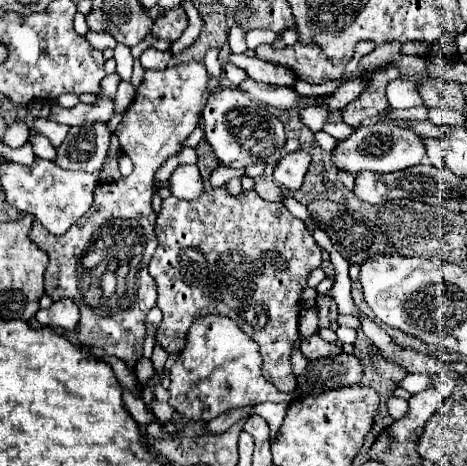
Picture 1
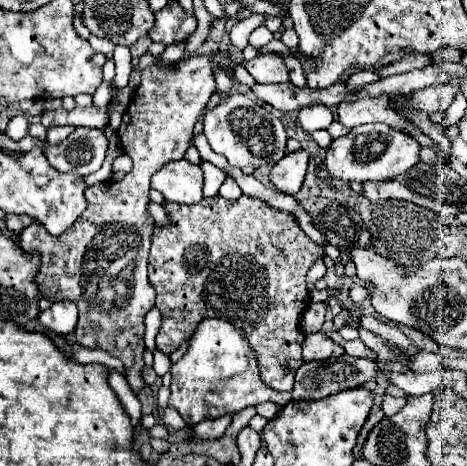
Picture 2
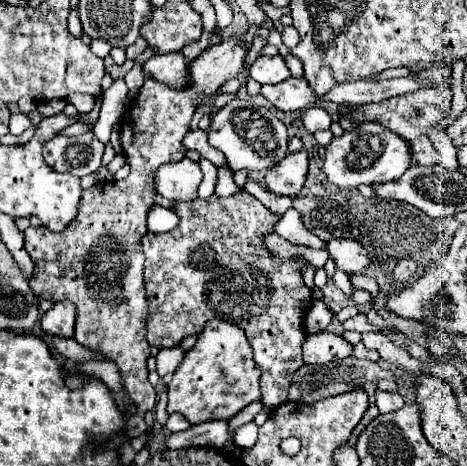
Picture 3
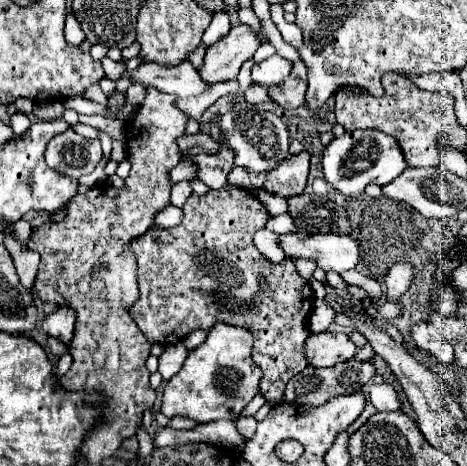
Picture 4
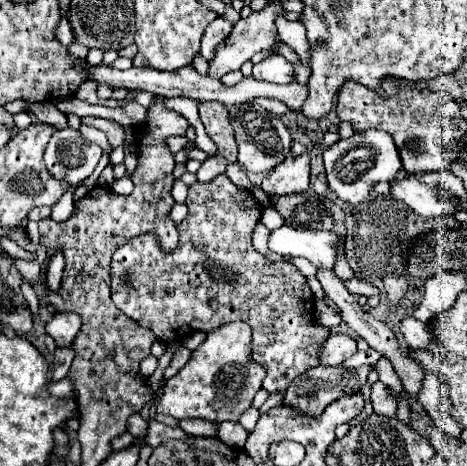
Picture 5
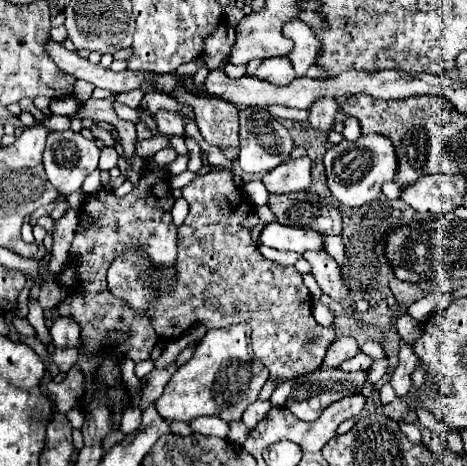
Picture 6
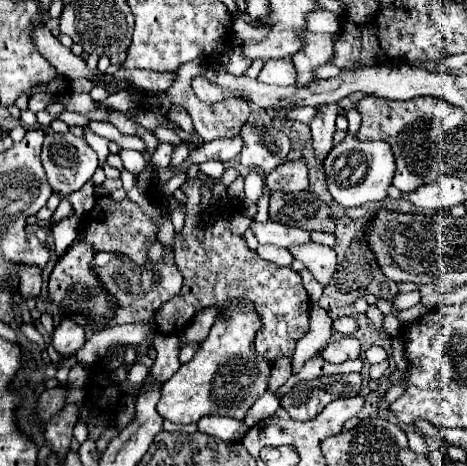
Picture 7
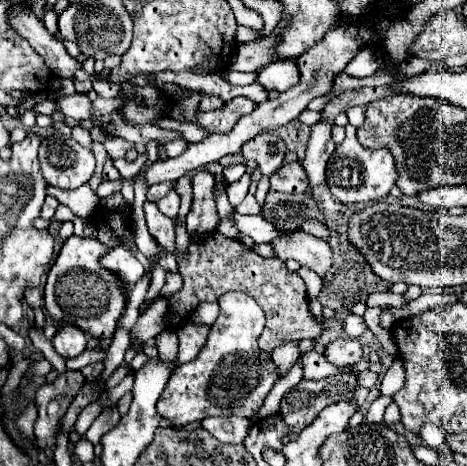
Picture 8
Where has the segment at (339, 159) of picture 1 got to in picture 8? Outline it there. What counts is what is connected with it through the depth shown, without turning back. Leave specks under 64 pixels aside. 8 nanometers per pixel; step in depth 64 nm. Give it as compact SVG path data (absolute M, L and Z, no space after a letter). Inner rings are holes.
M346 126L346 138L340 146L336 146L336 152L332 154L332 160L328 160L326 168L326 182L330 192L344 204L360 204L370 202L386 196L390 188L396 184L396 164L388 150L376 150L368 152L358 140L356 140L356 128Z

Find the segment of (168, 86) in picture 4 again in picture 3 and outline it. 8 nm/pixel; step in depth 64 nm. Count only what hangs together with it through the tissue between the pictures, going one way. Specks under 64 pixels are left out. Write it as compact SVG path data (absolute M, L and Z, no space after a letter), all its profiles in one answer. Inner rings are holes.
M174 52L150 58L142 66L142 74L146 78L152 78L156 82L170 86L172 90L184 90L192 84L190 66L188 66L186 58L180 54L174 54Z

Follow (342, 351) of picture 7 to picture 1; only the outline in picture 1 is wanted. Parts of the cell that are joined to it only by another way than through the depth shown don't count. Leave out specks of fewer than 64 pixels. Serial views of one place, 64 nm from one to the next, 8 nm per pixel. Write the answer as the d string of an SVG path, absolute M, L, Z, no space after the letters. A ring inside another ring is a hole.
M314 334L310 338L302 338L300 352L304 354L306 360L316 360L316 358L338 356L342 352L342 346L336 342L326 342L324 338L320 338L320 334Z

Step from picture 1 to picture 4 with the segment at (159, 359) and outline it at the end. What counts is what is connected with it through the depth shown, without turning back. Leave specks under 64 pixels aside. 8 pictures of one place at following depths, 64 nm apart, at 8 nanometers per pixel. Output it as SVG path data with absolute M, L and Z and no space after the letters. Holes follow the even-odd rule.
M180 342L180 344L172 344L164 350L164 354L160 356L160 366L158 366L158 372L162 374L164 380L170 380L180 368L182 364L186 362L188 358L188 350L186 346Z

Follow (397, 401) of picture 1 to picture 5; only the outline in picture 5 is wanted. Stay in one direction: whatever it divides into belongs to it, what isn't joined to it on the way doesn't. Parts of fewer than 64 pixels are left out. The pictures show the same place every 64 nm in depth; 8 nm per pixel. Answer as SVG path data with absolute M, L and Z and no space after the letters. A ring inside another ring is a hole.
M381 381L372 385L371 403L376 414L396 418L396 412L398 412L397 399L389 393L388 388Z

